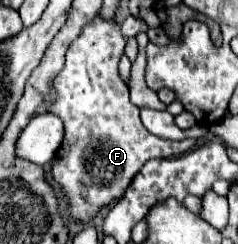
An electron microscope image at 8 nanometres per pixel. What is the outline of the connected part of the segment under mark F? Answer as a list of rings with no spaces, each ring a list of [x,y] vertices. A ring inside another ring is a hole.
[[[93,18],[71,42],[65,66],[51,82],[57,96],[47,110],[57,114],[65,126],[59,152],[51,160],[51,176],[67,198],[69,216],[81,224],[93,222],[101,208],[121,198],[147,160],[179,156],[197,144],[193,138],[175,142],[153,136],[141,124],[139,108],[131,104],[129,88],[117,72],[125,44],[127,40],[117,20]]]

